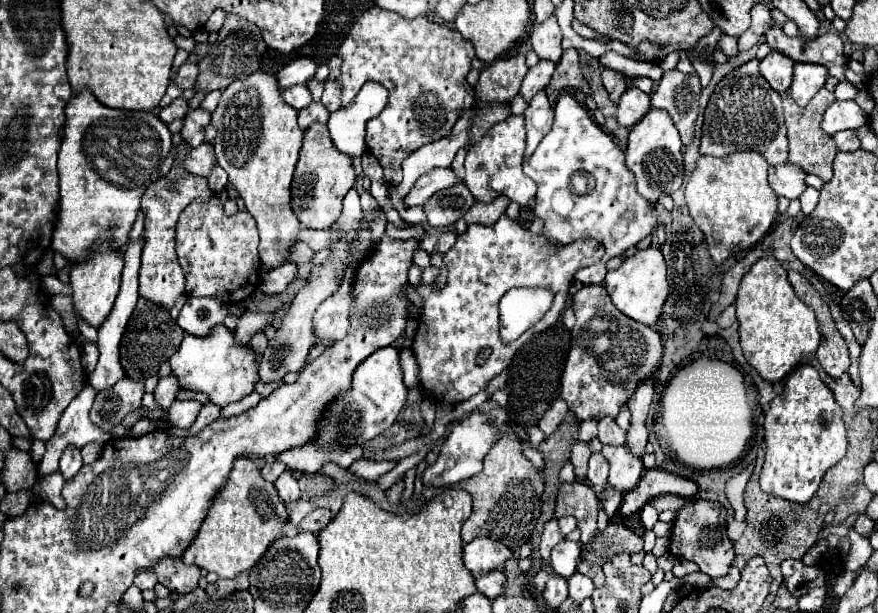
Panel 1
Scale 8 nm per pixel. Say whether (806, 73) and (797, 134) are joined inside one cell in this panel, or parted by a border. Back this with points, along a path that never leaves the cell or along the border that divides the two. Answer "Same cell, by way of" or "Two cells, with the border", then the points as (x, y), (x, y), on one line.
Two cells, with the border (789, 92), (794, 101), (804, 108), (808, 106), (808, 103), (816, 96), (820, 89), (825, 88)

